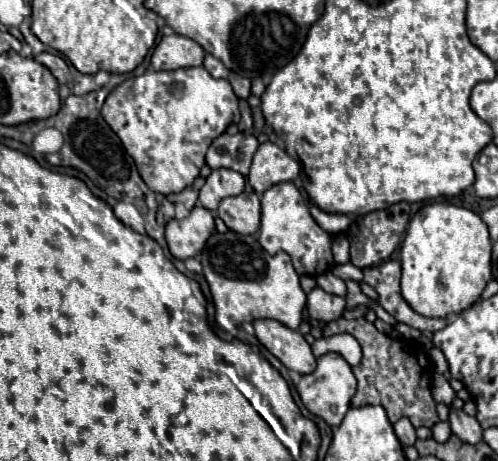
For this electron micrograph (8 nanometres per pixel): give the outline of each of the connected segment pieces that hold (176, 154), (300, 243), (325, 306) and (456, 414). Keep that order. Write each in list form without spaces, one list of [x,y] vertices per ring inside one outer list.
[[[204,67],[176,69],[176,71],[146,71],[140,77],[132,77],[112,89],[102,105],[102,117],[120,137],[126,153],[134,159],[144,183],[162,195],[178,193],[188,187],[204,165],[204,155],[210,143],[226,131],[230,123],[240,121],[238,97],[226,79],[214,79]]]
[[[292,181],[278,183],[262,195],[262,225],[258,241],[270,255],[286,251],[292,257],[298,275],[318,277],[332,269],[332,235],[314,221],[306,197]]]
[[[314,287],[314,289],[308,293],[306,309],[308,309],[308,313],[310,313],[312,319],[328,323],[328,321],[332,321],[332,319],[342,317],[342,313],[344,313],[344,309],[346,309],[346,303],[344,303],[344,297],[330,295],[330,293],[322,291],[320,287]]]
[[[450,409],[448,421],[450,421],[452,433],[458,435],[460,439],[464,439],[464,443],[482,441],[482,427],[480,427],[476,417],[466,415],[462,409]]]

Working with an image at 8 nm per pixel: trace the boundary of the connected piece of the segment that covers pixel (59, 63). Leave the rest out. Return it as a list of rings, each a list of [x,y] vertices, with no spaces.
[[[40,53],[40,55],[36,57],[36,61],[38,61],[38,63],[42,63],[42,65],[46,65],[46,67],[52,71],[52,75],[58,79],[58,83],[62,83],[62,85],[70,85],[70,83],[72,83],[70,69],[68,69],[66,61],[64,61],[60,55]]]

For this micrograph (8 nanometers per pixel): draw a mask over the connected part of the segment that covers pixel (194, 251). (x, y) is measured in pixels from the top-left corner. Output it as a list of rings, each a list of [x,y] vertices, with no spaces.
[[[196,205],[186,219],[182,221],[172,219],[166,225],[166,243],[168,243],[170,253],[176,259],[184,261],[200,253],[200,247],[204,247],[212,231],[214,231],[212,213],[206,207]]]

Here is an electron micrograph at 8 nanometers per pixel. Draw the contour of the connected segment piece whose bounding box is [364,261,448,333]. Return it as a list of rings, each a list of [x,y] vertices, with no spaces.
[[[384,261],[376,267],[364,269],[364,283],[374,287],[380,295],[380,305],[396,317],[400,323],[410,325],[418,331],[434,333],[446,327],[446,319],[428,319],[416,313],[400,295],[400,263],[398,261]]]

